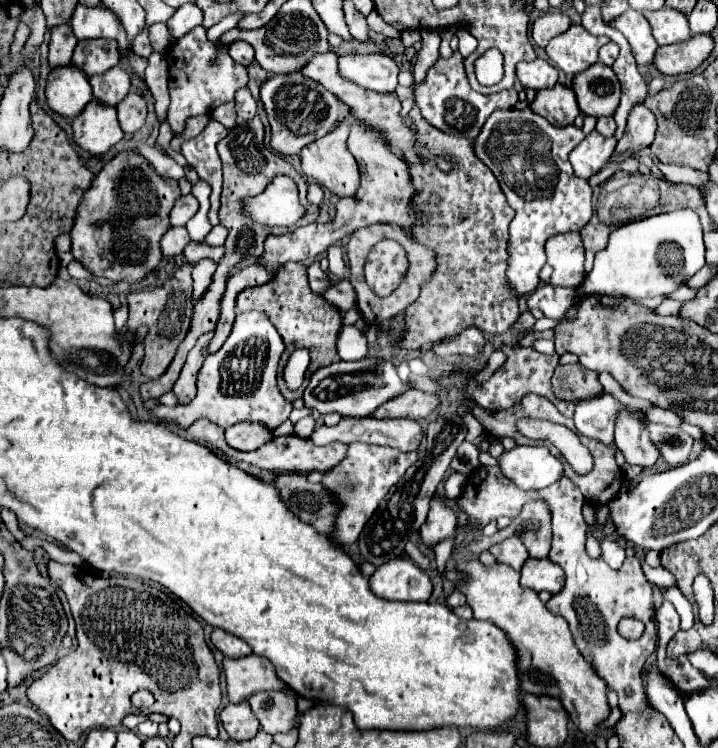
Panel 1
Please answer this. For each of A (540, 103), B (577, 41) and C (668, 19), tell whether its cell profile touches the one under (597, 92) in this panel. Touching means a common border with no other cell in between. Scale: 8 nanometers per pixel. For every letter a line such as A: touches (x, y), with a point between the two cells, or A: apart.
A: touches (576, 99)
B: touches (585, 69)
C: apart

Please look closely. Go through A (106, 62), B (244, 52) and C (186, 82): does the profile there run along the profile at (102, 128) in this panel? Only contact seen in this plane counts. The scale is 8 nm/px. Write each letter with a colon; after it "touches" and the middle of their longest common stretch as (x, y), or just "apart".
A: apart
B: apart
C: apart

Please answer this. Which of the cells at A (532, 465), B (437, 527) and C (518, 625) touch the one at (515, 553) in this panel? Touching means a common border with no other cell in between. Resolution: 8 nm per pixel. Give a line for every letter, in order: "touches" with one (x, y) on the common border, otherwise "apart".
A: apart
B: apart
C: touches (509, 565)

